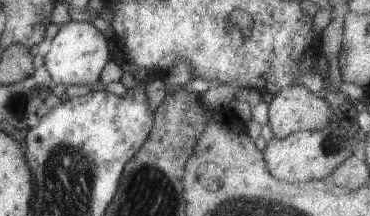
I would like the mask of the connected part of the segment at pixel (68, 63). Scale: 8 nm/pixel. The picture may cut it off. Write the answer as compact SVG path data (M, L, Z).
M76 17L67 24L60 25L50 42L50 50L43 57L44 67L55 84L55 89L96 82L102 68L109 61L107 42L104 35L92 25L90 18Z

